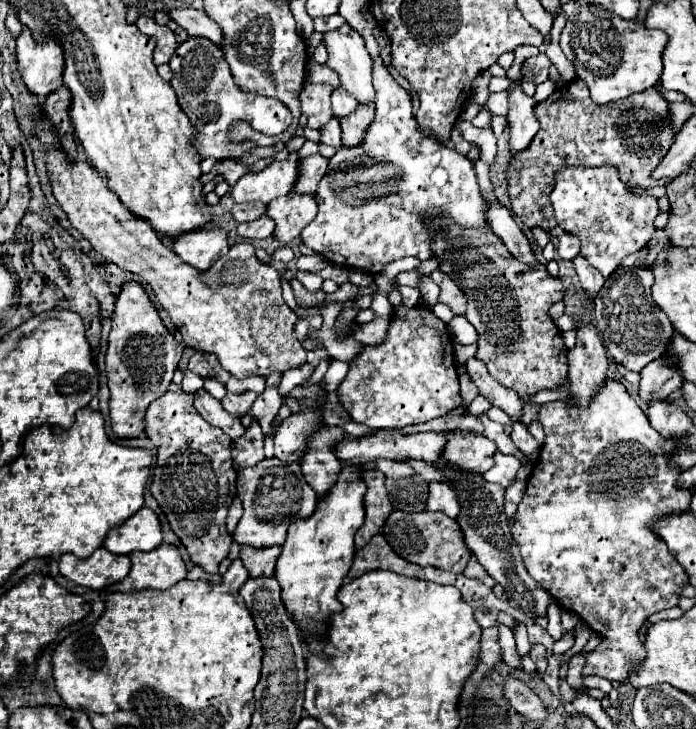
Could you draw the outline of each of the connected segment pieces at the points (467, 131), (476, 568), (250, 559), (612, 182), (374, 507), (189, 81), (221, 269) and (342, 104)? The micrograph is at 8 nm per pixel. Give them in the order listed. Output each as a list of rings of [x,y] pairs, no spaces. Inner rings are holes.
[[[459,120],[459,128],[461,128],[463,136],[469,136],[471,142],[479,144],[479,148],[481,148],[479,160],[483,160],[487,166],[493,166],[493,158],[495,158],[495,152],[497,152],[497,146],[495,146],[497,138],[495,138],[491,126],[475,128],[473,124],[469,124],[465,120]]]
[[[471,558],[471,562],[469,562],[469,564],[467,564],[467,568],[463,570],[463,574],[465,574],[467,578],[475,578],[475,580],[483,582],[485,586],[495,586],[495,582],[491,580],[491,576],[489,576],[487,572],[483,572],[481,564],[479,564],[475,558]]]
[[[241,546],[241,560],[245,568],[249,570],[249,576],[271,576],[275,572],[277,558],[281,554],[281,546],[271,546],[271,548],[251,548],[251,546]]]
[[[561,166],[555,174],[551,202],[557,224],[581,240],[581,256],[585,256],[605,278],[621,264],[625,256],[643,248],[655,234],[653,220],[659,214],[657,198],[649,194],[635,194],[621,182],[615,166]]]
[[[371,468],[365,472],[365,482],[367,482],[367,494],[365,494],[365,524],[357,530],[355,534],[355,546],[363,548],[375,536],[389,514],[393,512],[393,504],[389,502],[387,490],[385,490],[385,476],[381,470]]]
[[[197,36],[187,38],[183,44],[177,46],[175,54],[169,60],[169,66],[173,70],[171,86],[177,92],[179,106],[183,108],[193,128],[197,130],[191,144],[201,158],[241,160],[245,152],[255,148],[255,146],[235,146],[227,140],[227,126],[233,120],[239,120],[239,118],[247,120],[255,130],[269,136],[281,134],[291,124],[291,112],[287,110],[283,102],[239,90],[239,86],[233,80],[231,68],[223,56],[223,50],[207,38],[197,38]]]
[[[45,118],[35,132],[47,146],[47,170],[53,196],[69,216],[69,222],[105,260],[139,274],[151,286],[157,302],[169,314],[187,346],[215,352],[223,370],[229,370],[235,378],[267,376],[273,370],[285,372],[303,364],[307,356],[293,334],[297,314],[281,296],[277,270],[257,260],[253,244],[241,240],[209,270],[195,270],[181,262],[173,250],[159,240],[149,222],[129,214],[119,198],[107,188],[103,174],[89,162],[69,162],[67,156],[63,156],[59,138]]]
[[[343,88],[333,90],[331,94],[331,108],[333,108],[333,116],[335,118],[345,118],[349,116],[359,102],[355,102],[355,98],[351,98]]]

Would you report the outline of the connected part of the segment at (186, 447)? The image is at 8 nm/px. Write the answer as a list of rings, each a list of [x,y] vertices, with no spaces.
[[[173,382],[163,396],[149,404],[145,424],[145,434],[157,446],[151,494],[165,512],[173,532],[185,544],[191,560],[205,572],[215,574],[219,562],[227,558],[233,542],[225,530],[227,510],[237,496],[237,472],[231,460],[231,438],[205,422],[193,406],[193,394],[185,394],[181,386]]]

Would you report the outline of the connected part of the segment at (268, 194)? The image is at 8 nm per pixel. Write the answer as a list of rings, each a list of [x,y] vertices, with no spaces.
[[[289,154],[287,160],[273,160],[261,172],[247,172],[231,190],[235,202],[263,202],[291,192],[291,186],[297,178],[297,154]]]

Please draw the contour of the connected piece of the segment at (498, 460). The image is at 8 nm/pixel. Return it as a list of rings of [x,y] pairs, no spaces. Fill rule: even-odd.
[[[495,452],[495,466],[485,472],[487,482],[497,482],[503,488],[509,488],[515,482],[517,470],[521,468],[521,462],[515,456],[507,456],[501,452]]]

